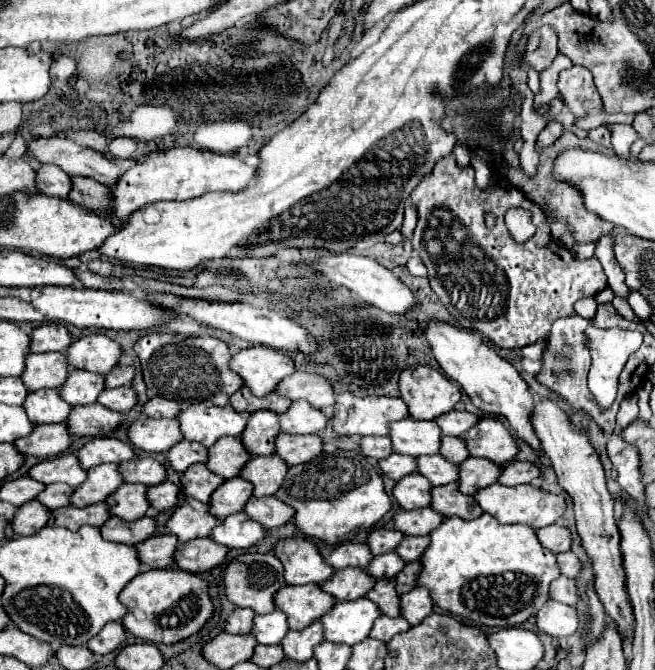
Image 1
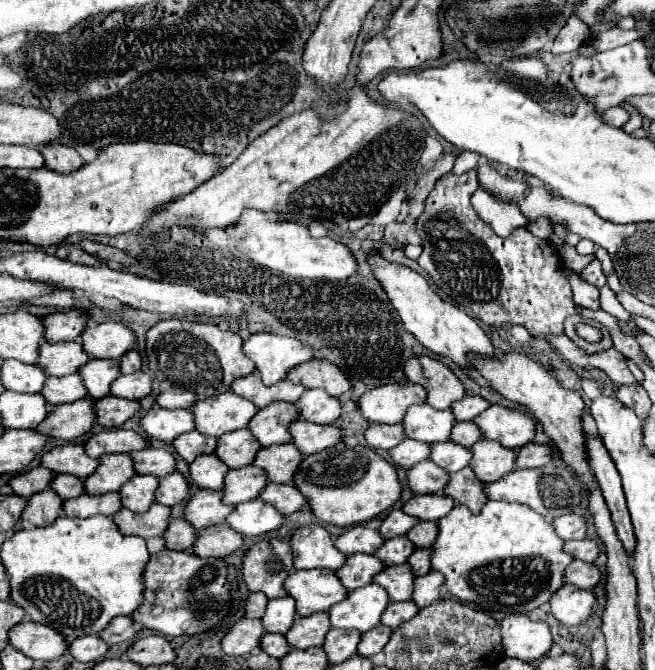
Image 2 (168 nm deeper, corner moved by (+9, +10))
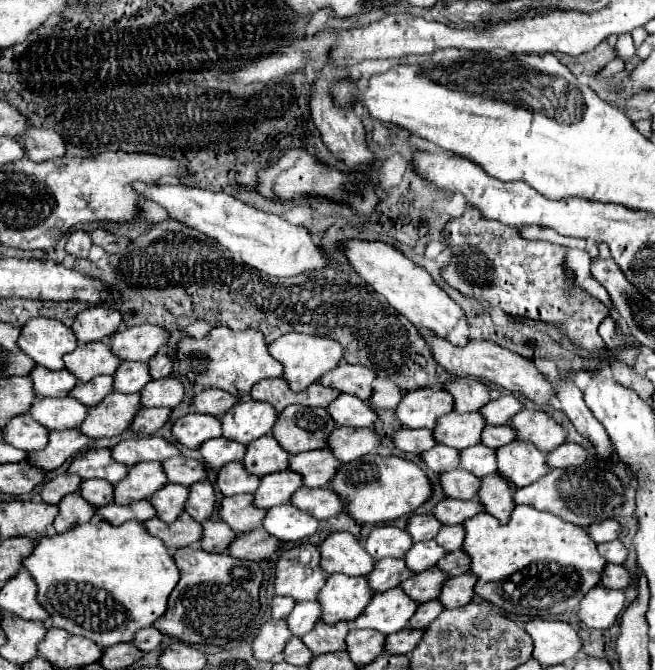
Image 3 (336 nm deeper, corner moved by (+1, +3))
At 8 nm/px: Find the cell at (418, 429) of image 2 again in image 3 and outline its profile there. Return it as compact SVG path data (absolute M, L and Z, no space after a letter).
M449 413L437 421L437 427L433 429L437 443L455 447L455 449L467 449L477 443L481 443L481 431L485 427L485 419L481 413Z

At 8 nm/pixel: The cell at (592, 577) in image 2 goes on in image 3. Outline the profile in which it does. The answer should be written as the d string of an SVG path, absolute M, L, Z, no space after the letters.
M607 565L601 575L601 585L609 589L625 589L631 583L631 573L623 565Z

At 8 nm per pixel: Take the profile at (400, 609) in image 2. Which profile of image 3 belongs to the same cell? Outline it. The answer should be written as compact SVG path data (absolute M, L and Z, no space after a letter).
M439 599L421 603L419 609L415 611L415 615L411 617L409 625L411 625L411 627L417 627L417 629L425 629L425 627L431 625L431 621L433 621L441 611L443 611L443 607L441 607L441 601L439 601Z

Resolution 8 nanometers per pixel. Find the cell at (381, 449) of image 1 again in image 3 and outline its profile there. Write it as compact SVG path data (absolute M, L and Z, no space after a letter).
M401 429L395 433L395 447L405 453L425 453L433 449L437 441L433 441L431 429Z

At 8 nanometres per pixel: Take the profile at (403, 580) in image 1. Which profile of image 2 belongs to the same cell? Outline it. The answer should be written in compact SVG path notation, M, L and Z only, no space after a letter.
M417 548L409 558L407 558L407 564L411 566L411 570L413 570L413 574L415 576L423 576L423 574L427 574L429 572L429 558L431 558L431 550L421 550L421 548Z

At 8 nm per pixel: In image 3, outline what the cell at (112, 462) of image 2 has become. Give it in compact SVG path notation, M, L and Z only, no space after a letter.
M137 463L129 469L129 475L115 487L115 503L129 505L133 501L147 499L163 485L167 485L167 477L161 469L161 463Z

